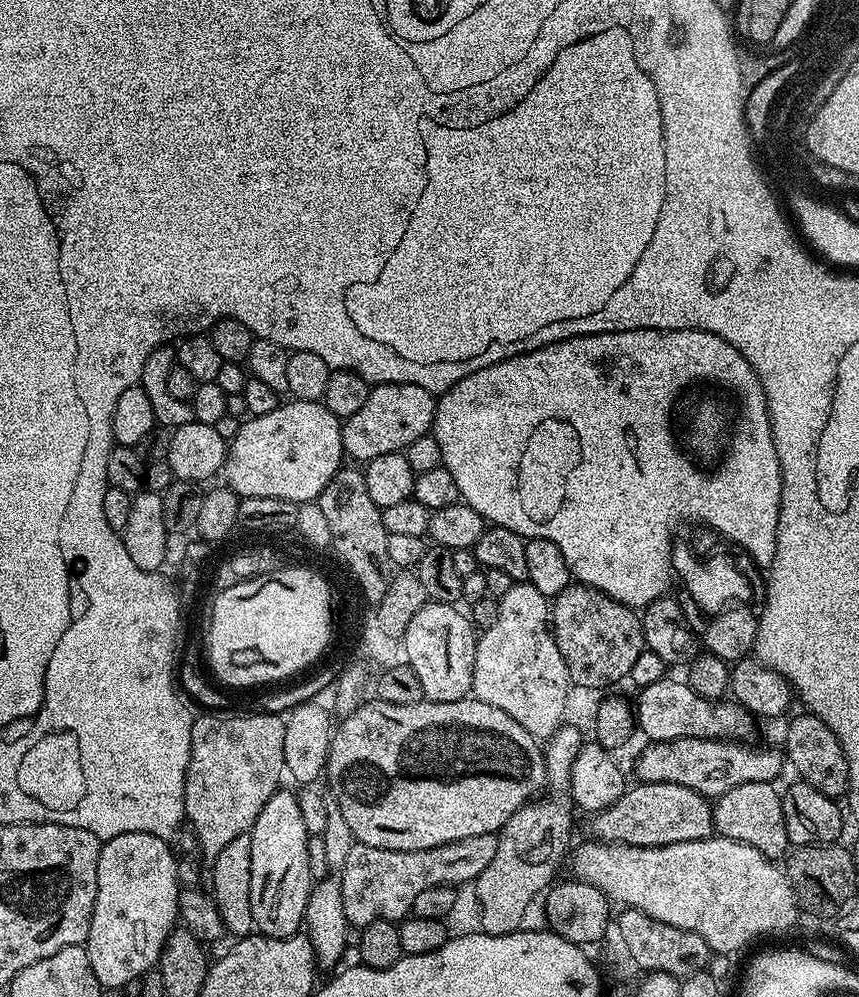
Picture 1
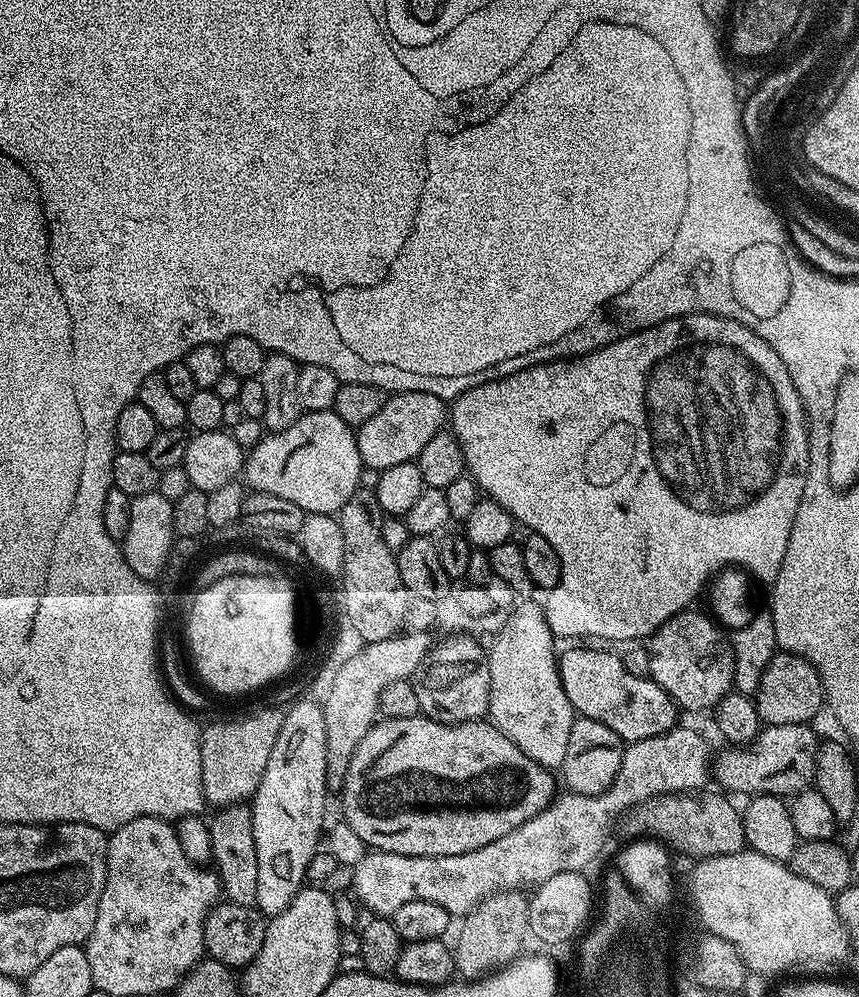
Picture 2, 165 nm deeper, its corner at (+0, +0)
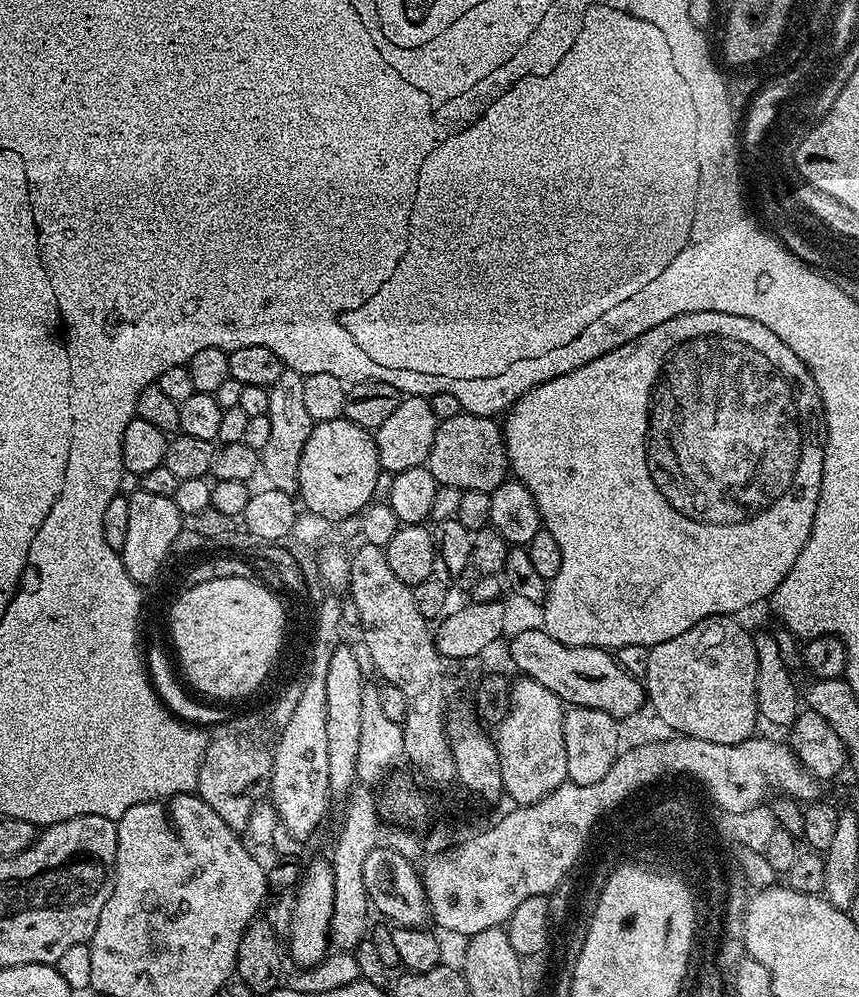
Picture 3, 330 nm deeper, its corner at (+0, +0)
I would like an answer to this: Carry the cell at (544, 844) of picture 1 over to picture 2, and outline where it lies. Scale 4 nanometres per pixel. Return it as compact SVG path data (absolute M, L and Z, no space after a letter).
M509 890L507 892L495 892L493 896L487 896L474 911L463 917L460 929L457 927L456 944L454 943L454 955L456 958L456 971L465 981L475 981L482 976L490 976L500 968L505 968L513 960L521 955L520 947L524 944L524 936L528 931L528 901L529 897L520 890Z

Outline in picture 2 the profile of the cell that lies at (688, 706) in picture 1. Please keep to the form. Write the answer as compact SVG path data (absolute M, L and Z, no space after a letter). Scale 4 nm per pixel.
M568 648L559 653L558 667L562 690L570 698L573 713L610 726L621 740L654 738L677 727L678 709L670 694L648 676L630 674L619 655L600 648Z

